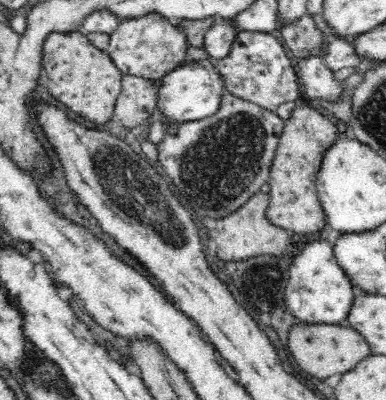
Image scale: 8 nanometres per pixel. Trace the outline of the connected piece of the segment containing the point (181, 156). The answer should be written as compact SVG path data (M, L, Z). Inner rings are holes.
M226 92L221 97L217 113L197 121L169 122L166 125L163 139L156 145L159 152L157 166L171 178L179 199L195 209L194 215L221 219L237 211L252 195L260 191L263 183L269 182L269 169L275 159L284 125L285 122L276 111Z

